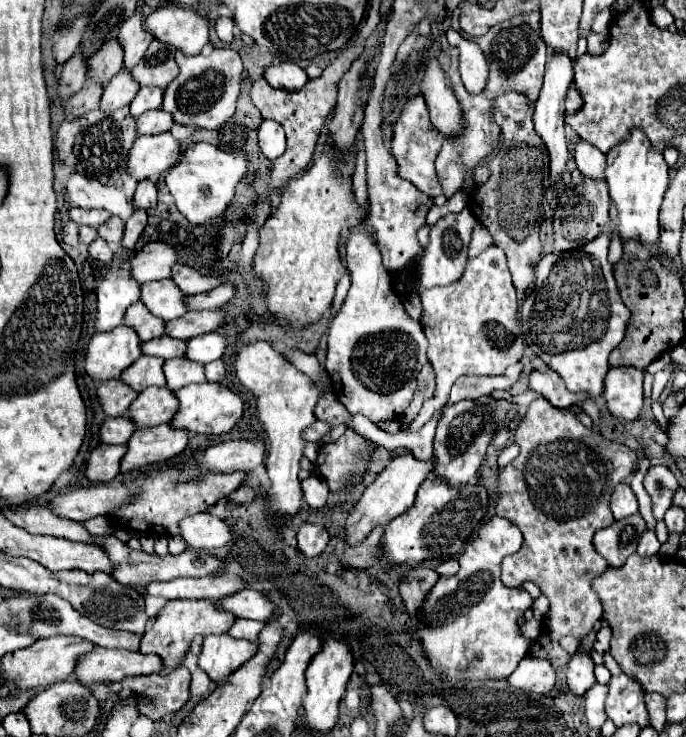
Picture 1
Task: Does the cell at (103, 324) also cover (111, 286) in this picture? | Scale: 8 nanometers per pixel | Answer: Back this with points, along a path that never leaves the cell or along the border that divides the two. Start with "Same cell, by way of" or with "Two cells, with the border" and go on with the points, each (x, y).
Same cell, by way of (109, 305)

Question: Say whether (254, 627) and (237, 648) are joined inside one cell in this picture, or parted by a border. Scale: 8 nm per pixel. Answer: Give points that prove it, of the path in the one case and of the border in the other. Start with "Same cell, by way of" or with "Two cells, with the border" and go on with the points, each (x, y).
Two cells, with the border (228, 632), (229, 635), (235, 636), (236, 638), (248, 639), (252, 642), (258, 642)

